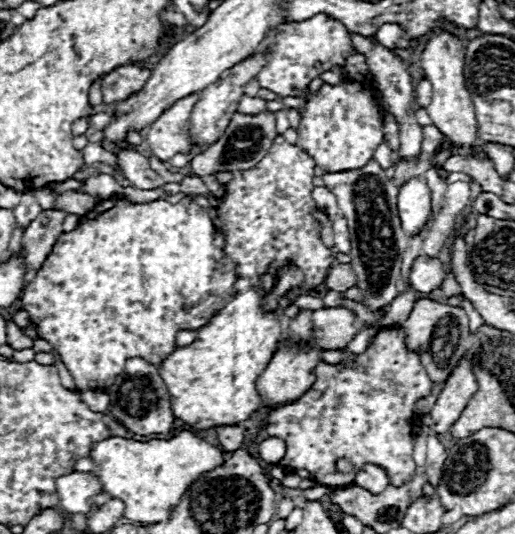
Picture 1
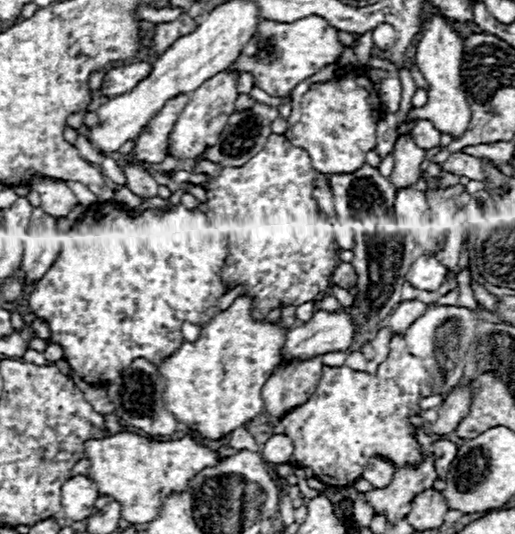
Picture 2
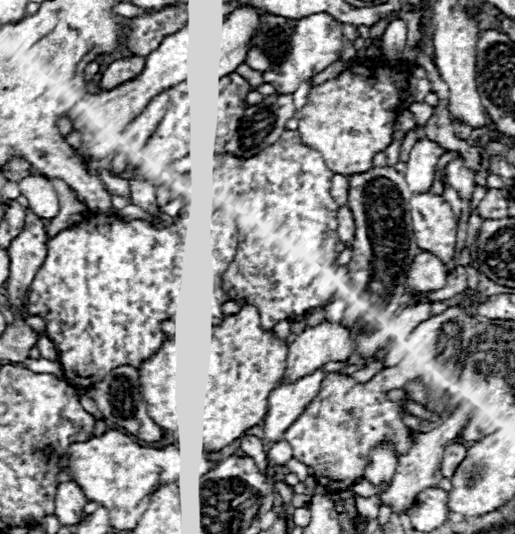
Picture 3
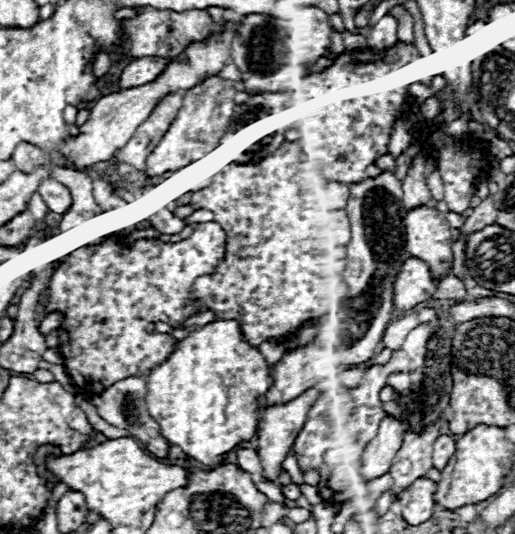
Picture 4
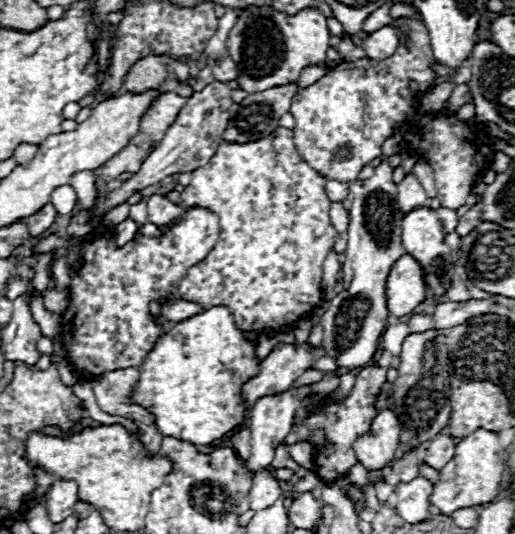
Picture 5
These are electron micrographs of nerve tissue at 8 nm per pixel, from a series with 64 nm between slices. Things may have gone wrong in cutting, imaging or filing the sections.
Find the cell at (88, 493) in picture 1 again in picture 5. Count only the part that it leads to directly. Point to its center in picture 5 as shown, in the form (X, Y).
(60, 499)

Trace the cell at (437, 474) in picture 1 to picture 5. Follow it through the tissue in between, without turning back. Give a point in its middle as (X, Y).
(442, 449)

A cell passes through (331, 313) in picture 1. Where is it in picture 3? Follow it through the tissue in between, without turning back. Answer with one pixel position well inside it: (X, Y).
(315, 347)

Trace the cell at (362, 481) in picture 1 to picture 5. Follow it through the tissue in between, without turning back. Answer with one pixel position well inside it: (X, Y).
(375, 450)

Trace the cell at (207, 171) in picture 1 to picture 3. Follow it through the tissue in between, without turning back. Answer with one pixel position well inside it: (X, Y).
(262, 125)

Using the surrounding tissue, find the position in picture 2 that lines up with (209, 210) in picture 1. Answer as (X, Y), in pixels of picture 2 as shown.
(204, 212)

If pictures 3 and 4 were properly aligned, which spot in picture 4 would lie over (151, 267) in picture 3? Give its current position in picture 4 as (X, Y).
(165, 277)

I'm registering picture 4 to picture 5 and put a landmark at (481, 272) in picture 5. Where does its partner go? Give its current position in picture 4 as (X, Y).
(483, 274)

